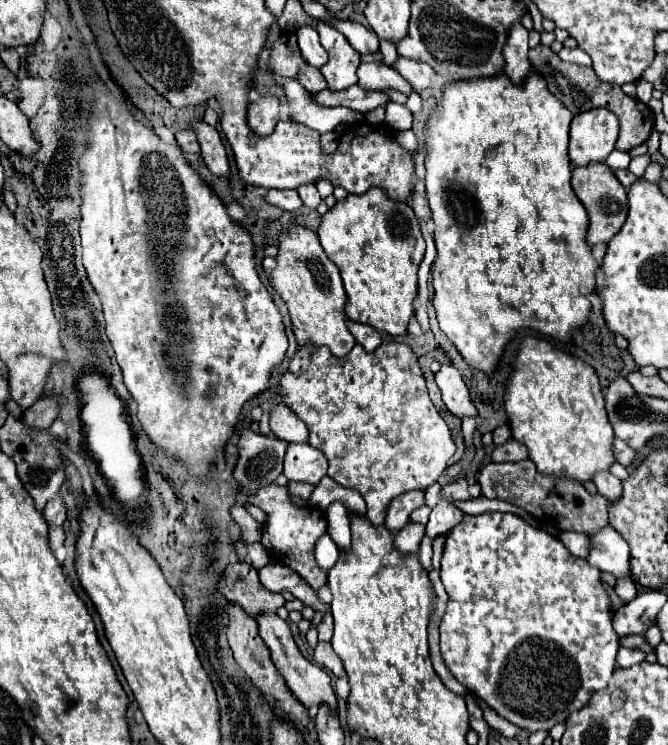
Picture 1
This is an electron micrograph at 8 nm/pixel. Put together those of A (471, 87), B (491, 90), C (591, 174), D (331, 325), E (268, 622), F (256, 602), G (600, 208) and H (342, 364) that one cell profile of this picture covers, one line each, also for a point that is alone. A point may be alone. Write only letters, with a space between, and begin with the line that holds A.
A B
C G
D
E
F
H

